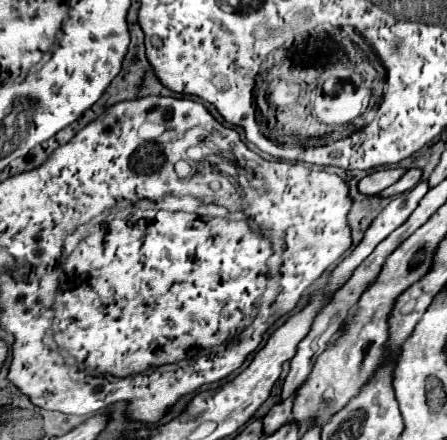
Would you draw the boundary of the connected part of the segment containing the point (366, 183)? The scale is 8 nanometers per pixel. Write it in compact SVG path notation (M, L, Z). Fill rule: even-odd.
M383 168L367 174L357 182L357 188L361 194L379 194L387 186L395 184L407 170L405 168Z

